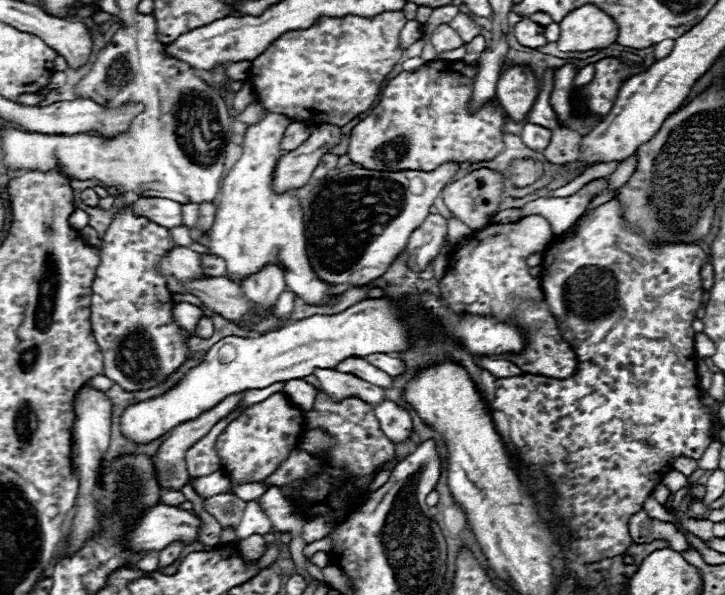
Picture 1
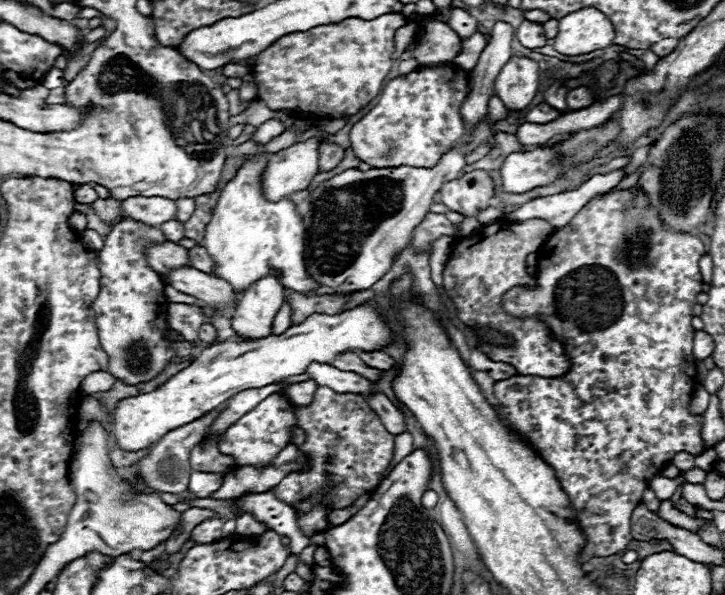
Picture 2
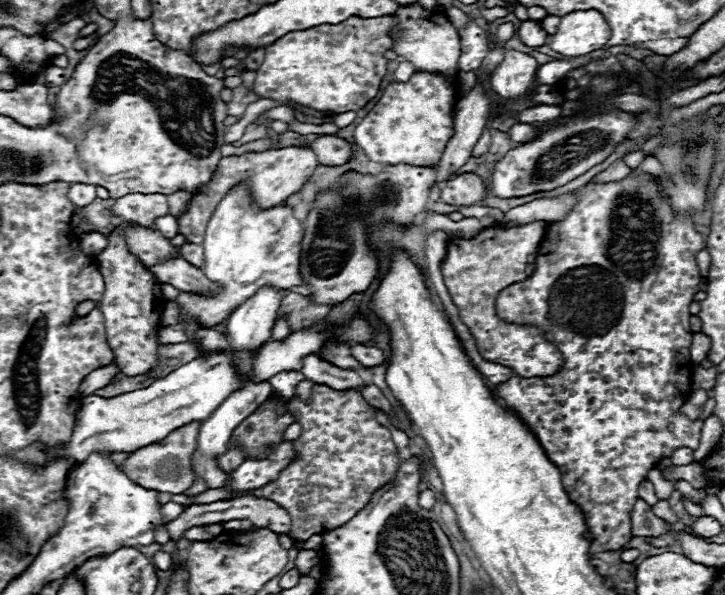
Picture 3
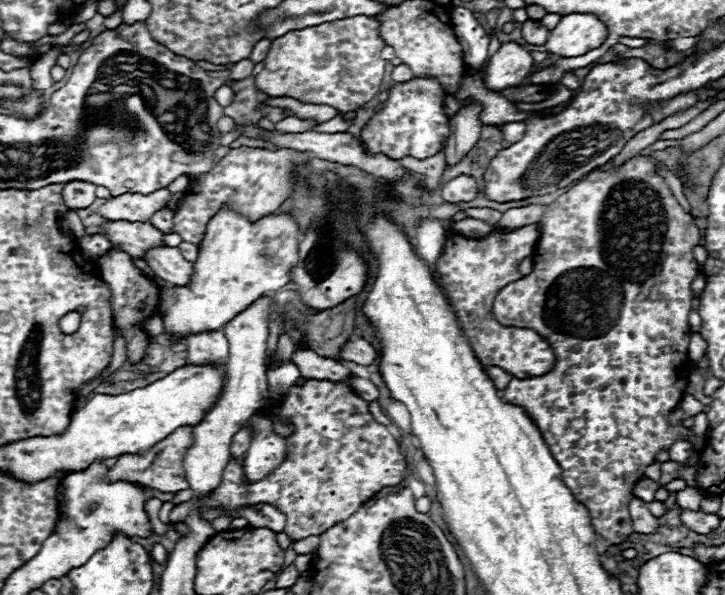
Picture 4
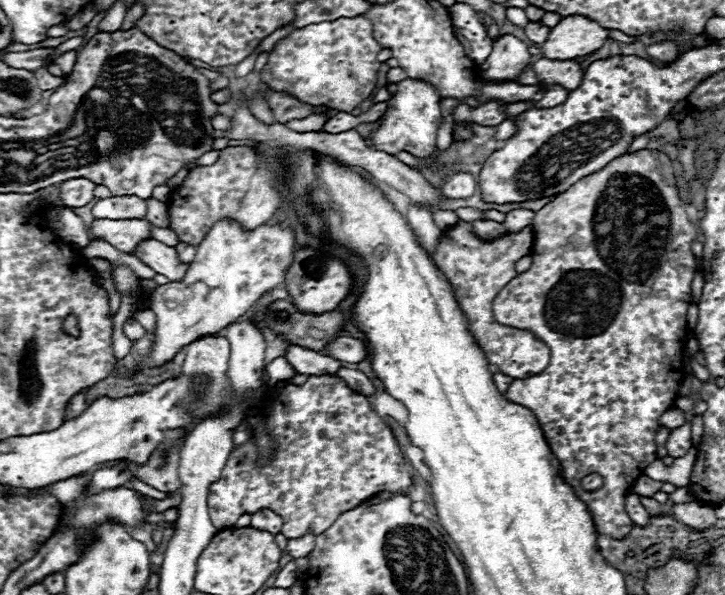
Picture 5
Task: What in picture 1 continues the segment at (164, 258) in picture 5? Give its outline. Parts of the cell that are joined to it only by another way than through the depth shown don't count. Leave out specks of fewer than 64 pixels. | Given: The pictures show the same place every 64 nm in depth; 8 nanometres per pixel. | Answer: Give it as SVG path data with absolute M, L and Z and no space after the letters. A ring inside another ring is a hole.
M222 276L196 278L186 284L186 292L198 296L206 308L232 322L238 322L250 310L250 302L240 296L240 286Z

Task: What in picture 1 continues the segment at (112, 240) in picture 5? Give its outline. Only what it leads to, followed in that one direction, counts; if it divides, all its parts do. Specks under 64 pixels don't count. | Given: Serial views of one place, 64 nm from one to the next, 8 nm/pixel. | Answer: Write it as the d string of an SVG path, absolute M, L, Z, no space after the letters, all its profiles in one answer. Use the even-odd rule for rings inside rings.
M184 246L172 248L162 258L160 272L168 280L168 288L172 292L180 292L180 294L184 294L182 284L180 284L182 280L204 276L204 272L200 270L200 254L190 250L190 248L184 248Z

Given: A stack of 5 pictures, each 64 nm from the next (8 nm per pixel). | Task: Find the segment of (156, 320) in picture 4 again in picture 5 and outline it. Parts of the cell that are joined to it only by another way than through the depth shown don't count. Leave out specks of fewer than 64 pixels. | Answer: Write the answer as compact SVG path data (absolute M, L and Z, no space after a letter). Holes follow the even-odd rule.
M150 309L136 311L136 321L139 322L148 333L155 332L156 317Z

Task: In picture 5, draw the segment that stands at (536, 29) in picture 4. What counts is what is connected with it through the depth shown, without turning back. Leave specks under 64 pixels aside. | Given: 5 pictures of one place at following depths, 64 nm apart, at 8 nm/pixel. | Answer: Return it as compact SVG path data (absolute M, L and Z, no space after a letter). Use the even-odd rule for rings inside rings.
M528 22L528 26L524 28L524 32L526 32L526 38L528 38L530 42L542 44L542 42L546 42L546 38L548 38L548 34L550 34L550 28L544 26L542 22Z

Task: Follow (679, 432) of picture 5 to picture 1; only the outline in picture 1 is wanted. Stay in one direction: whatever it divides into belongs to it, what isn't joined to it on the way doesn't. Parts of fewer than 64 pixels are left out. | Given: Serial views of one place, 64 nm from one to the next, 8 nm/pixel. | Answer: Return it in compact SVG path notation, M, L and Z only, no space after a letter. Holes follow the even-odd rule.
M680 456L680 460L676 460L676 464L674 464L674 470L682 472L684 476L690 476L696 468L698 468L696 460L688 460L686 456Z

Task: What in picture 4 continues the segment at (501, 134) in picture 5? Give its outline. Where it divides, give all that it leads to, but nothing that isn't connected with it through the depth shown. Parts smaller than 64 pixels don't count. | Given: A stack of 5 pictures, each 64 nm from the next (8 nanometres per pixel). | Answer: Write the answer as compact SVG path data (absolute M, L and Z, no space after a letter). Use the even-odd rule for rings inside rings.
M508 122L508 124L504 124L500 130L502 130L502 136L504 136L504 140L508 140L508 142L516 142L516 140L520 140L522 136L524 136L524 124L522 122Z

